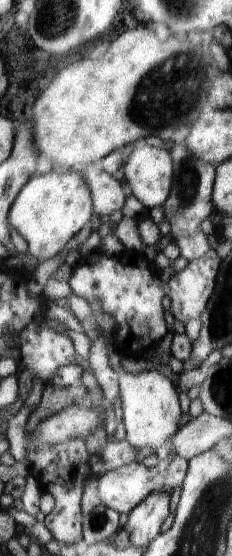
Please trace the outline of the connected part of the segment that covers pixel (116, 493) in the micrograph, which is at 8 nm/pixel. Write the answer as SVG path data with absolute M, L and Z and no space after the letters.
M171 456L160 460L156 466L147 467L140 463L132 463L126 466L111 470L104 476L99 476L98 492L101 503L119 514L130 513L139 503L155 493L167 493L171 495L175 488L181 488L185 483L188 462L182 456Z

